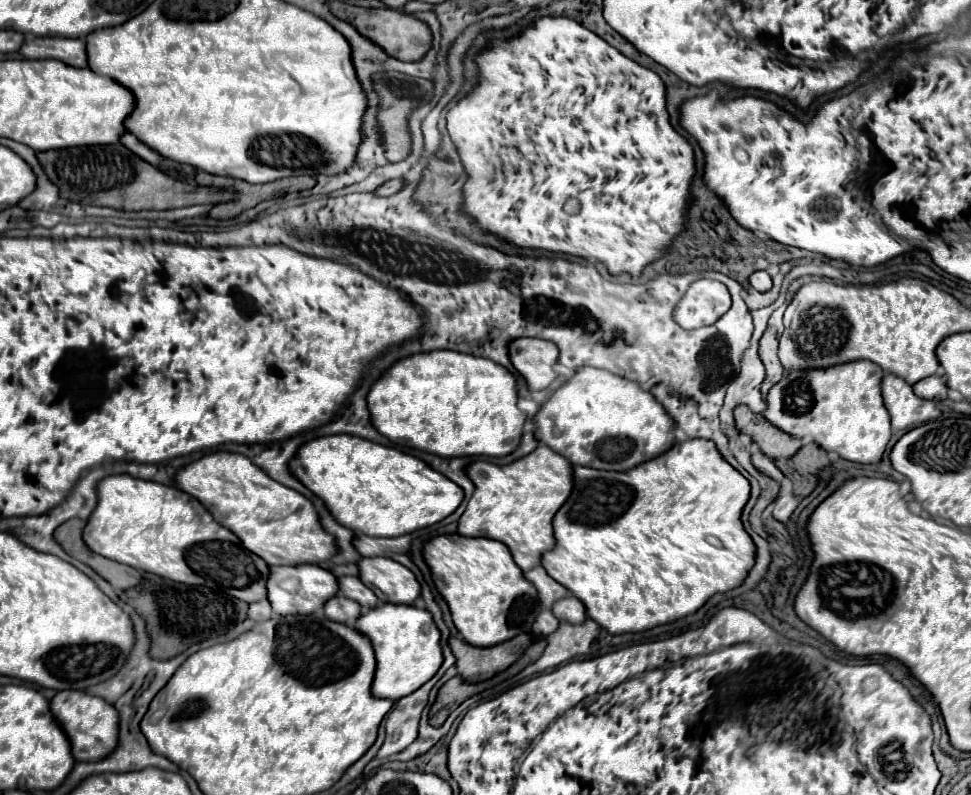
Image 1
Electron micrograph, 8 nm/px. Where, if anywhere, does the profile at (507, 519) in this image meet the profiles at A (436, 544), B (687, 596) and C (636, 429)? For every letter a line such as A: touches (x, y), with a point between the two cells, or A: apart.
A: touches (496, 541)
B: touches (554, 514)
C: touches (556, 452)

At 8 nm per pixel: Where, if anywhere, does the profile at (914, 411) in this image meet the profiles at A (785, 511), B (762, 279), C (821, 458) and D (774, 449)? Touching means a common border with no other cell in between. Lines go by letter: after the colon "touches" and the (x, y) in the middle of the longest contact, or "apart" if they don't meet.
A: apart
B: apart
C: apart
D: apart

